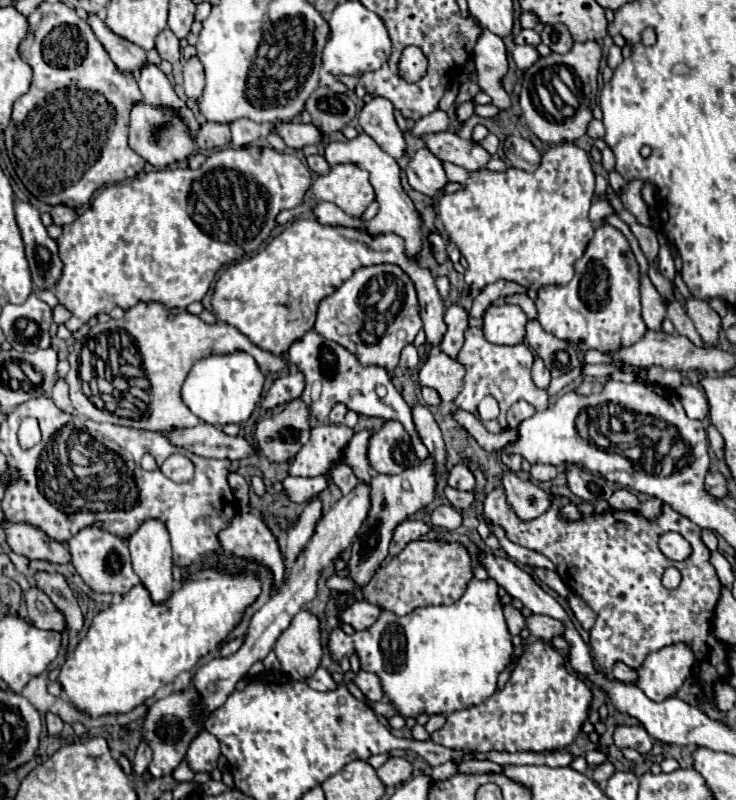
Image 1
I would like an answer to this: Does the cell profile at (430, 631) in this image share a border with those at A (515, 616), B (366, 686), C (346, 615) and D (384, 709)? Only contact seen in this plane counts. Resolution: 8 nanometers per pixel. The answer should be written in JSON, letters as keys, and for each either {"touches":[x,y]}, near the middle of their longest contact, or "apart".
{"A":{"touches":[505,621]},"B":{"touches":[378,679]},"C":{"touches":[372,624]},"D":{"touches":[392,704]}}

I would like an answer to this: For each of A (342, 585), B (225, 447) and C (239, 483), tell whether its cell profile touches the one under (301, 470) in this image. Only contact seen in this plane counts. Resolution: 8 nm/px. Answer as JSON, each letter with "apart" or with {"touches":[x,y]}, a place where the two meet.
{"A":"apart","B":"apart","C":"apart"}

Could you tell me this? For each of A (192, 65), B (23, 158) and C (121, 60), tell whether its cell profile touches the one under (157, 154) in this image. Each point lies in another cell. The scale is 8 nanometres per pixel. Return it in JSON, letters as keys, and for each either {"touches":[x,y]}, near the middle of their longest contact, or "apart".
{"A":"apart","B":{"touches":[127,134]},"C":"apart"}

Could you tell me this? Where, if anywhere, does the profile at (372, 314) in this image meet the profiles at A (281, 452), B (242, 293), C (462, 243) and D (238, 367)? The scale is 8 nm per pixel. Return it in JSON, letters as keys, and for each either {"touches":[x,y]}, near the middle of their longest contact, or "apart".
{"A":"apart","B":{"touches":[375,265]},"C":"apart","D":"apart"}

